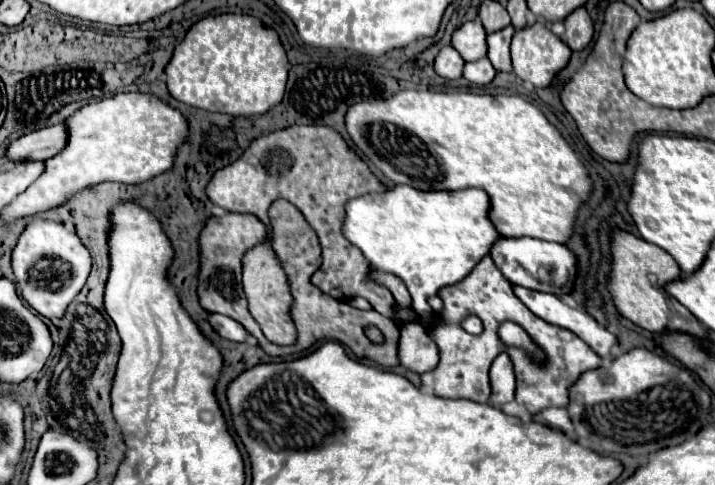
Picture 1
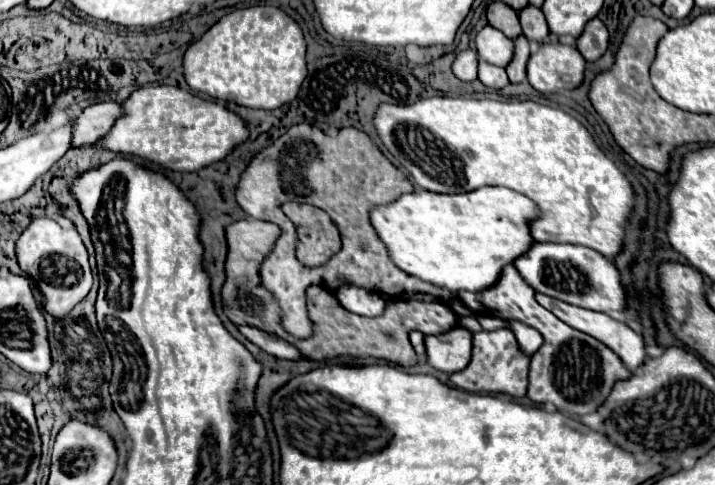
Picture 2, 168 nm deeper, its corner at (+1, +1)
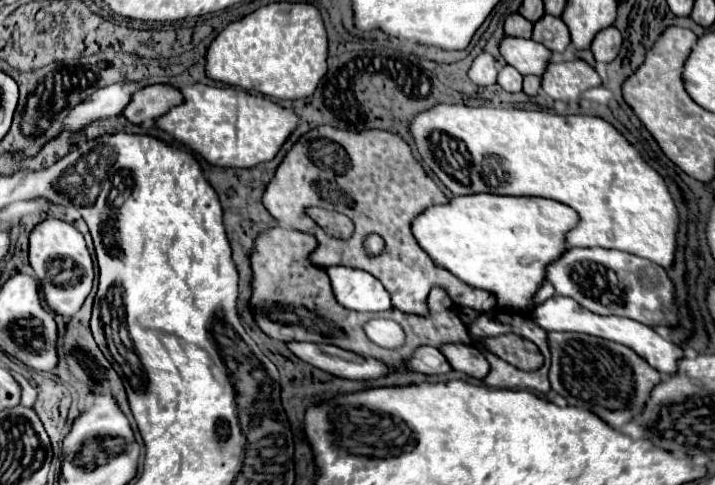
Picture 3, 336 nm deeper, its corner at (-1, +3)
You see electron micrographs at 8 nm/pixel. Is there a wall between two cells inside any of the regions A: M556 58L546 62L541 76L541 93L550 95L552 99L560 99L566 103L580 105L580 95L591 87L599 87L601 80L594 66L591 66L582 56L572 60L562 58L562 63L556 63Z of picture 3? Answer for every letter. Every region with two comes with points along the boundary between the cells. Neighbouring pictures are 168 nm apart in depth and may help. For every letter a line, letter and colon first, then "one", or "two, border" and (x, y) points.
A: one

